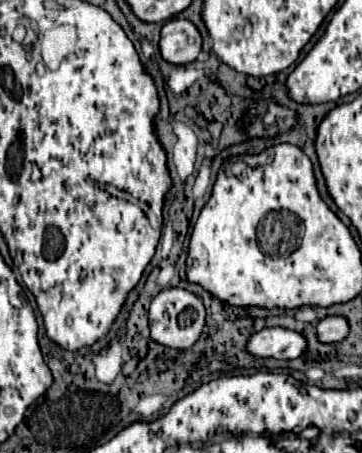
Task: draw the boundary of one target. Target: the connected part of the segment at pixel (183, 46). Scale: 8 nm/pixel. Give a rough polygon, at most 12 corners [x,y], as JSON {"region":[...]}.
{"region":[[190,20],[162,26],[158,46],[168,64],[198,58],[202,36]]}

